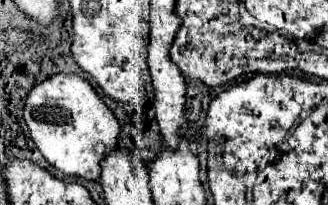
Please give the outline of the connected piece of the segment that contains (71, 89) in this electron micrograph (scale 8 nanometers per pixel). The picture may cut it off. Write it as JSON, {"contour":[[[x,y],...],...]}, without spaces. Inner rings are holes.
{"contour":[[[60,73],[32,87],[24,105],[24,119],[42,157],[68,177],[96,181],[100,177],[100,161],[118,145],[120,125],[116,117],[92,85],[78,75]]]}

